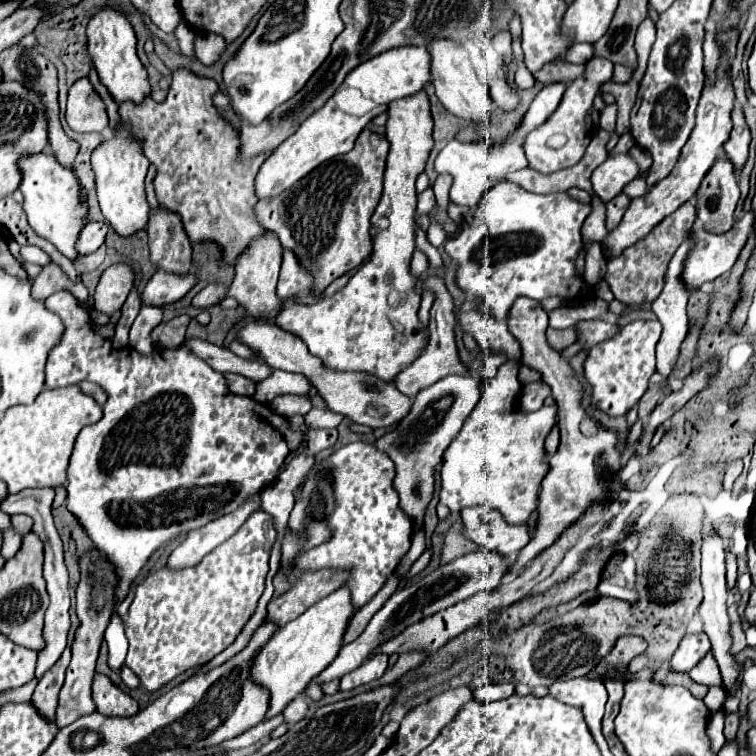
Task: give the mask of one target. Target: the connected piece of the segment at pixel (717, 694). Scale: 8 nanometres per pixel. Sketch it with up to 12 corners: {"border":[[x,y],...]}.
{"border":[[710,686],[703,701],[711,713],[722,709],[724,690]]}

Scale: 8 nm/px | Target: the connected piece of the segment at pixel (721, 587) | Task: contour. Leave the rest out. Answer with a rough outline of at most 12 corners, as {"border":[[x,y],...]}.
{"border":[[724,541],[702,543],[698,609],[724,689],[736,695],[742,667],[730,653]]}

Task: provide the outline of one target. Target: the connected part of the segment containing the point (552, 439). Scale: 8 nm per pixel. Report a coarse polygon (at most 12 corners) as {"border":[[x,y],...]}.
{"border":[[557,425],[546,439],[548,457],[556,453],[560,443],[560,432]]}

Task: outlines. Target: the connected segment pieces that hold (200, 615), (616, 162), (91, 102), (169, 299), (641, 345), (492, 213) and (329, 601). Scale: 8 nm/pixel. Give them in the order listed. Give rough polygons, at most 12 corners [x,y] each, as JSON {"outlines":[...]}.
{"outlines":[[[256,511],[198,565],[138,583],[126,665],[146,691],[234,643],[276,529]],[[628,153],[610,155],[592,176],[604,204],[640,175]],[[88,81],[70,87],[66,121],[76,133],[108,127],[106,105]],[[158,269],[142,301],[162,307],[182,299],[198,277]],[[634,321],[584,363],[592,403],[626,415],[656,371],[660,321]],[[498,183],[446,241],[458,285],[502,321],[518,297],[588,297],[592,213]],[[344,585],[280,627],[252,661],[274,717],[340,651]]]}

